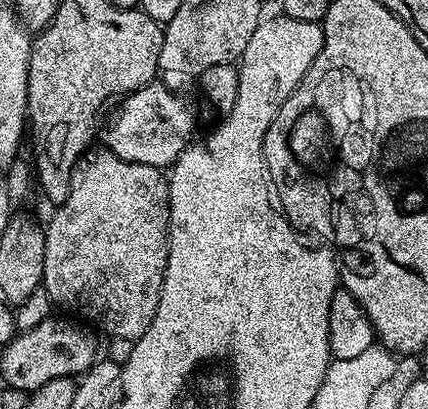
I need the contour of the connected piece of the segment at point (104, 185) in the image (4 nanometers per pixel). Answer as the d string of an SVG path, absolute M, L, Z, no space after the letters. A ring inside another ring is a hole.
M90 148L73 163L70 191L64 204L53 213L50 223L47 221L44 226L46 243L41 289L48 292L51 303L58 305L59 302L66 309L63 311L82 320L90 317L89 321L103 335L137 340L156 316L170 251L170 187L163 171L157 166L125 162L105 148Z

